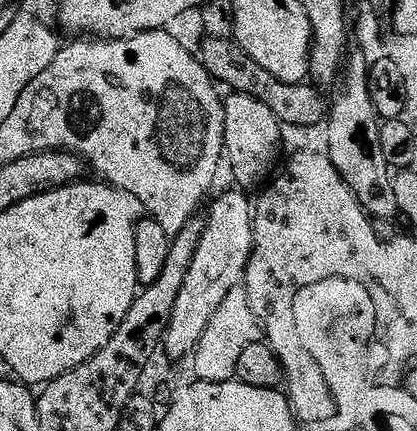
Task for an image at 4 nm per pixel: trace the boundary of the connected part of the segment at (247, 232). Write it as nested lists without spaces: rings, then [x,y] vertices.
[[[234,191],[221,193],[215,201],[210,201],[211,209],[210,204],[206,209],[208,212],[205,215],[201,242],[197,246],[197,254],[193,254],[189,274],[185,274],[185,283],[177,294],[177,302],[173,306],[173,314],[167,327],[170,350],[176,353],[190,348],[196,337],[203,336],[221,302],[225,302],[229,293],[244,283],[247,275],[251,248],[255,244],[253,204],[243,197],[246,195],[242,191]]]

